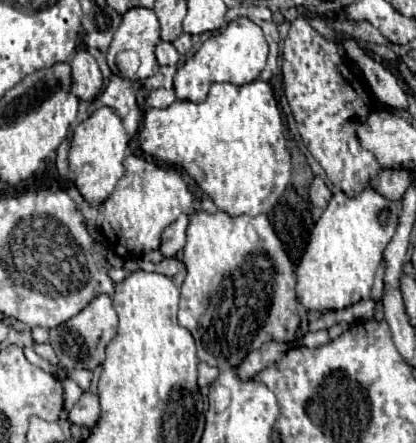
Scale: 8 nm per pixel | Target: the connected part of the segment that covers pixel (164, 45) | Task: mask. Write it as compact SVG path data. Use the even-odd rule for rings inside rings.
M159 42L157 44L157 50L155 50L155 56L159 60L161 66L175 66L179 62L179 52L175 50L175 46L171 42Z

